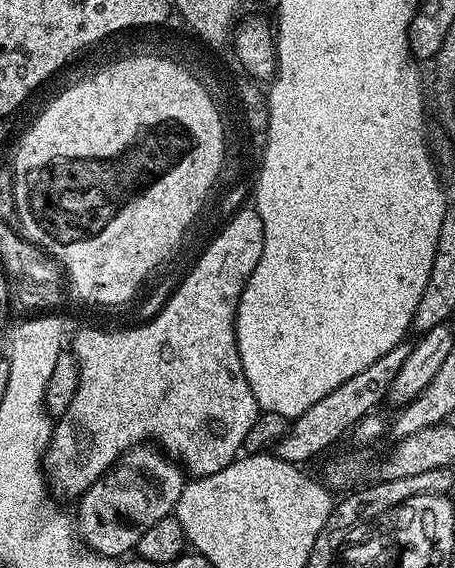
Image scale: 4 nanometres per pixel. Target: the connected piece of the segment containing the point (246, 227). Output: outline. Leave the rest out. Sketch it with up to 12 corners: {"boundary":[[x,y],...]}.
{"boundary":[[233,213],[149,324],[71,342],[44,468],[79,497],[135,444],[192,478],[262,416],[236,307],[262,218]]}

